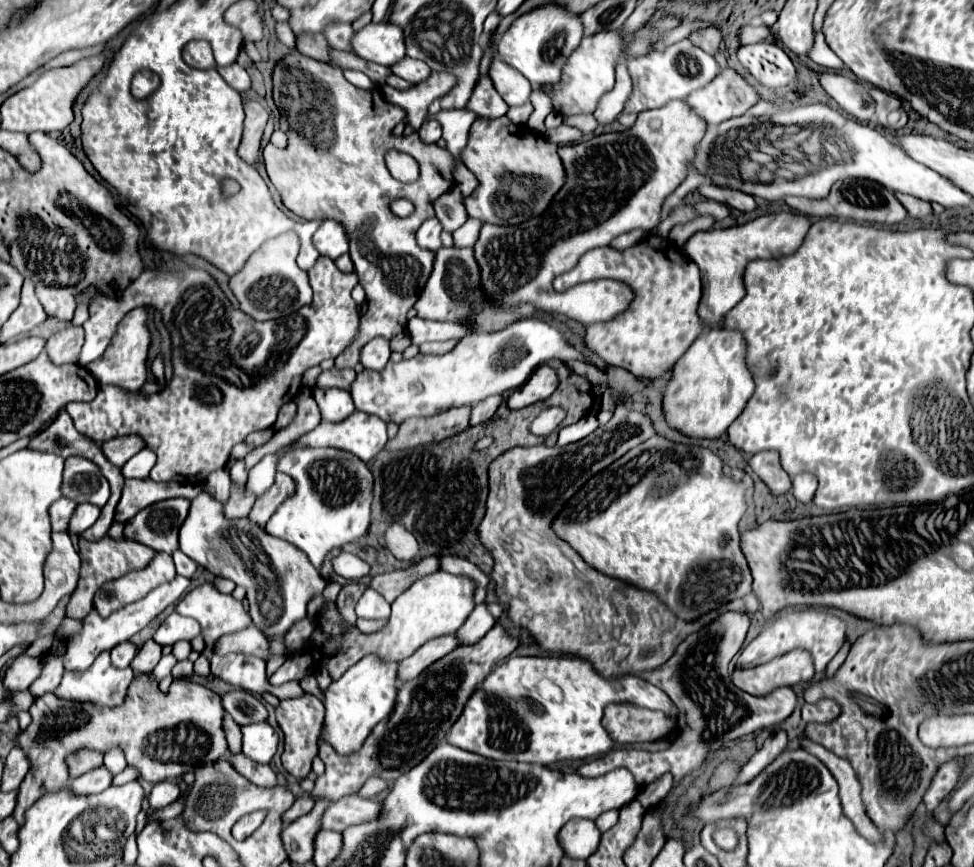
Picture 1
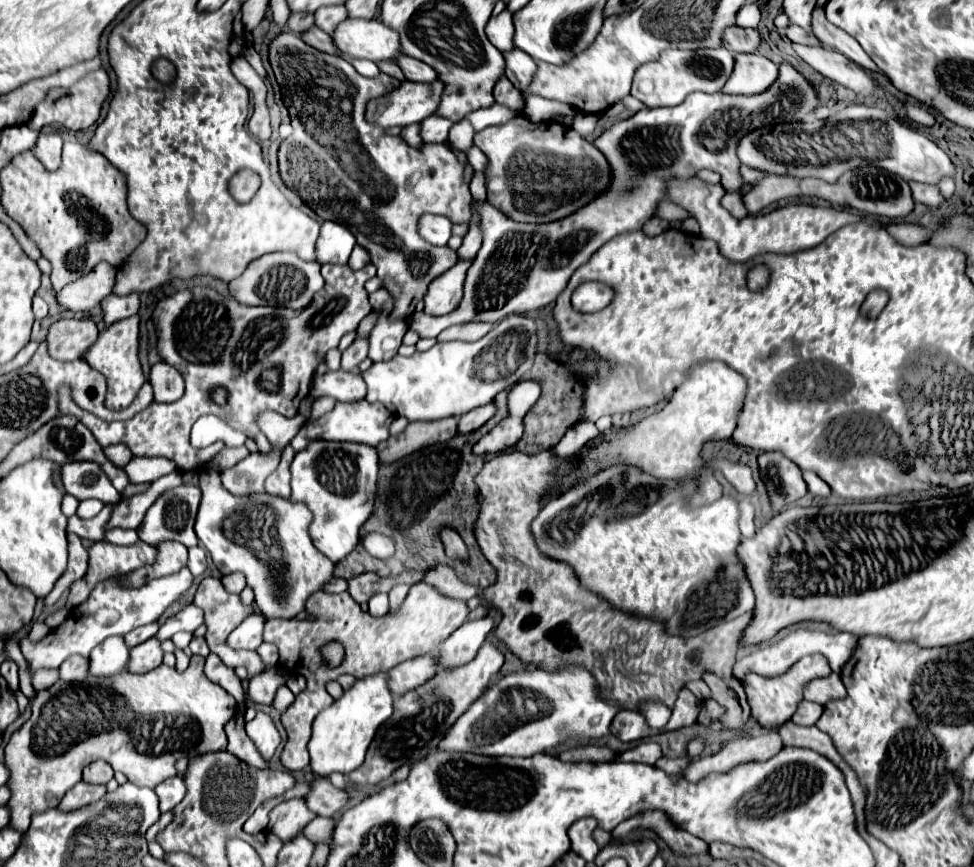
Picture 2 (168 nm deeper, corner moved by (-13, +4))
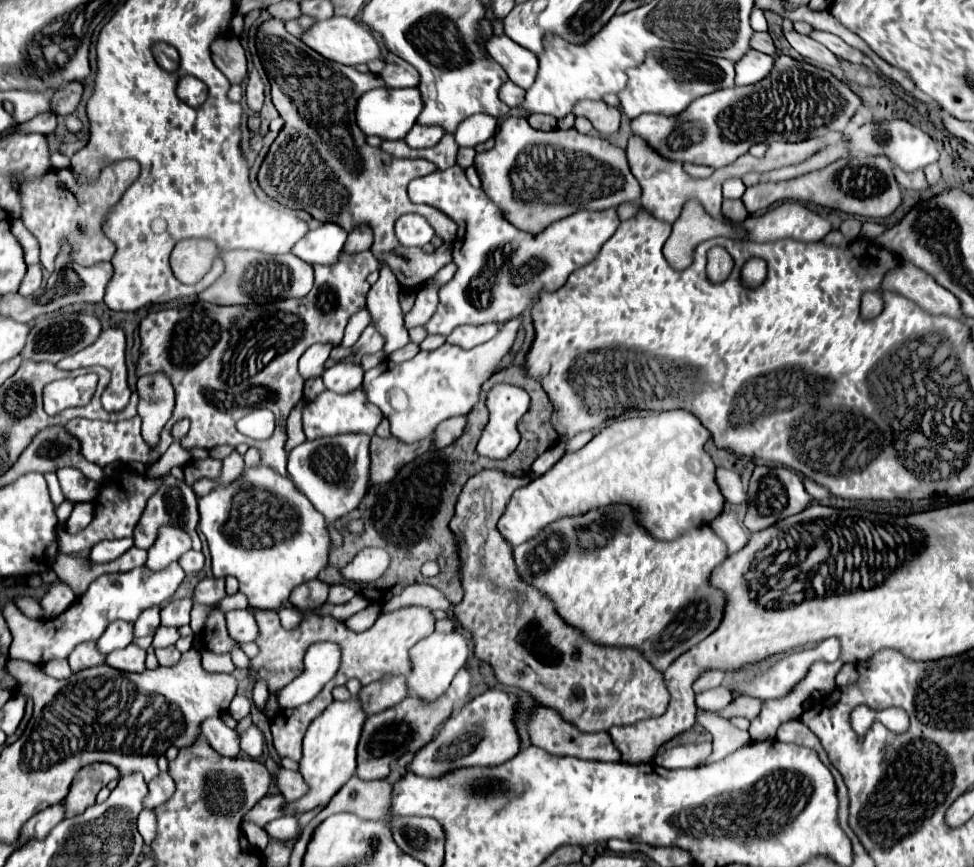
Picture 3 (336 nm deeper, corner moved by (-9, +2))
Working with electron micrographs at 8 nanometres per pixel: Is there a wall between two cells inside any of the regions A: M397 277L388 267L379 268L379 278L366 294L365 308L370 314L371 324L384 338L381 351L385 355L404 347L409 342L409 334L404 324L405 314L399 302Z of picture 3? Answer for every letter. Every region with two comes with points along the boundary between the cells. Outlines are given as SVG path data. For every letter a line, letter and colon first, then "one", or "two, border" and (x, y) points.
A: one

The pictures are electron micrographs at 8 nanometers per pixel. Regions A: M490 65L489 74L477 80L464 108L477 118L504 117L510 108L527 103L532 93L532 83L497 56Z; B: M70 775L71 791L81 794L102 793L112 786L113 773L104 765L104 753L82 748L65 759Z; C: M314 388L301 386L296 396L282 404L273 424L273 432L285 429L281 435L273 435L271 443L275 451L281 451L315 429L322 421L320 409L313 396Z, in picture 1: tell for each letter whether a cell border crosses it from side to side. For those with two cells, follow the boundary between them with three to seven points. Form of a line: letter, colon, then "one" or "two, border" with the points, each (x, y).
A: two, border (489, 74), (488, 76), (494, 89), (509, 108)
B: two, border (103, 764), (87, 771), (71, 779)
C: two, border (292, 397), (297, 407), (297, 412), (285, 429)

